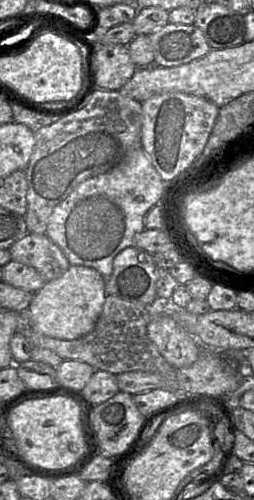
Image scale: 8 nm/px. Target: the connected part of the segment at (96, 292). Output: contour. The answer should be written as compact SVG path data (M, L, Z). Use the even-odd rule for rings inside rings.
M70 265L59 278L45 283L36 293L26 310L20 312L19 332L28 337L28 333L40 333L61 340L74 340L90 333L96 325L106 299L106 278L97 270L80 265Z

